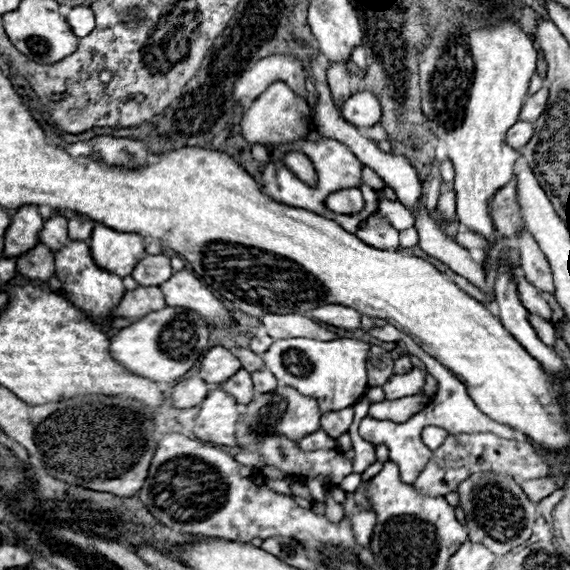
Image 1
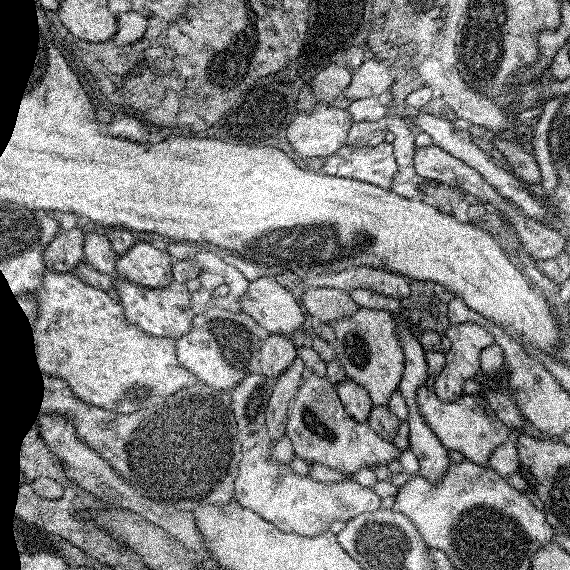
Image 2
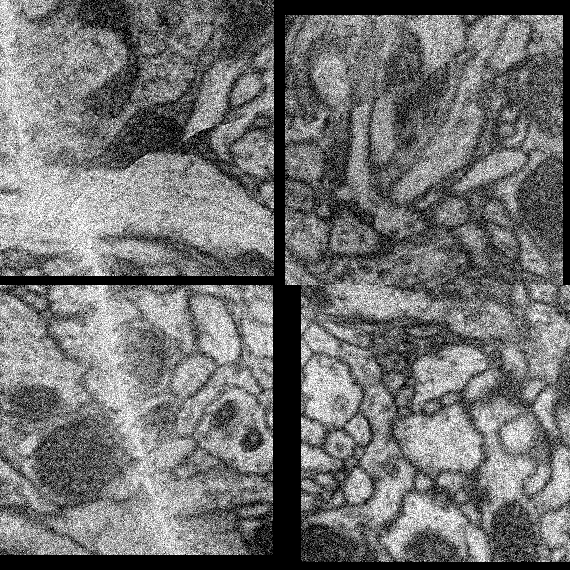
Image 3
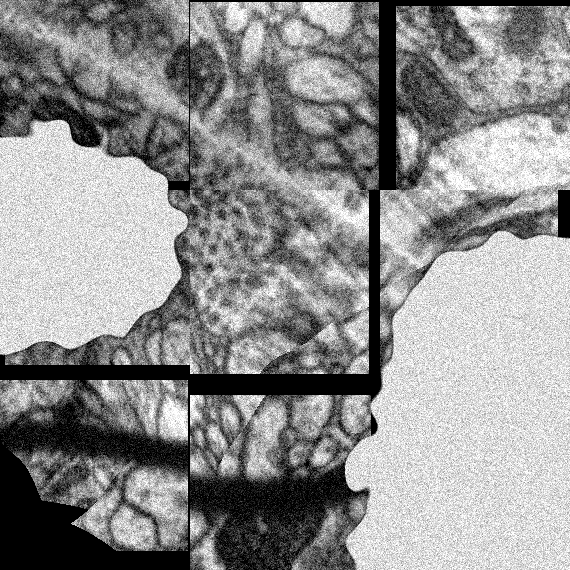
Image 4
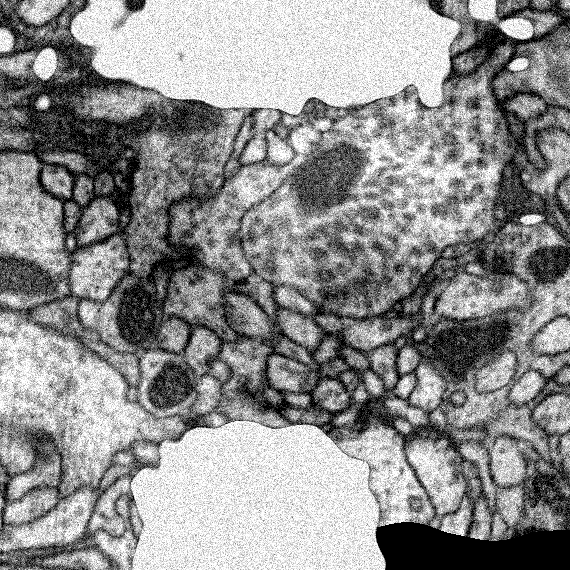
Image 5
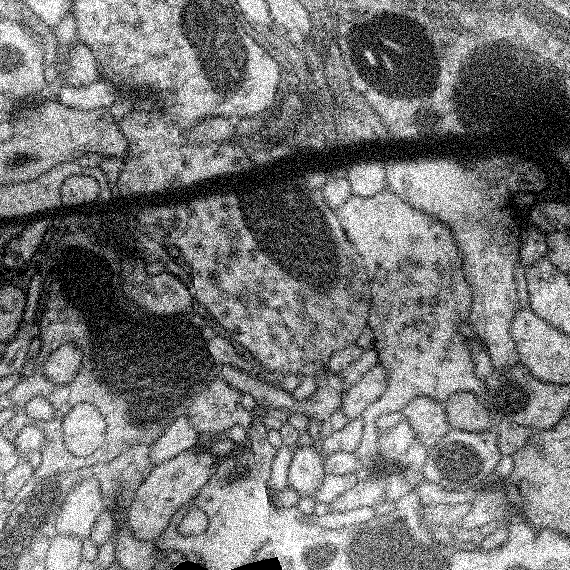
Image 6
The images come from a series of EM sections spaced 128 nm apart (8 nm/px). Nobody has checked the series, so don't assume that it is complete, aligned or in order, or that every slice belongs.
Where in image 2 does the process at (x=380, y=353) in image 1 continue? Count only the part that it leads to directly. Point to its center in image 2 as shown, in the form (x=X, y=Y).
(x=435, y=361)

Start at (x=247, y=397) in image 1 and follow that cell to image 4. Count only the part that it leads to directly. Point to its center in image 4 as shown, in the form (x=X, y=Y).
(x=325, y=449)

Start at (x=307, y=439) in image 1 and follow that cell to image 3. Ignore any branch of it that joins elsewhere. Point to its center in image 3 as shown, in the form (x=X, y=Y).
(x=340, y=443)

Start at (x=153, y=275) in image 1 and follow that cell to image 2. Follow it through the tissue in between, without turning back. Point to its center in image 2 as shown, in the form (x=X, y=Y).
(x=188, y=269)

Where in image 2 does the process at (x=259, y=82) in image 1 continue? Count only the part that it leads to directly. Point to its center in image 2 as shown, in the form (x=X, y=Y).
(x=330, y=83)

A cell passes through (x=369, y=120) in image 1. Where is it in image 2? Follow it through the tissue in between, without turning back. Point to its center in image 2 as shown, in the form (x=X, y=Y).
(x=418, y=99)

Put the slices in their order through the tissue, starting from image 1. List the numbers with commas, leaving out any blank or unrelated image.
1, 2, 3, 4, 5, 6

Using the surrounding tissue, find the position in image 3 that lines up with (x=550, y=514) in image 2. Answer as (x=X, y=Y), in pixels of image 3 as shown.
(x=491, y=536)

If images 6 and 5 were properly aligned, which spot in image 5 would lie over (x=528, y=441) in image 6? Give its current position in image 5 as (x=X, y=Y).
(x=110, y=372)

